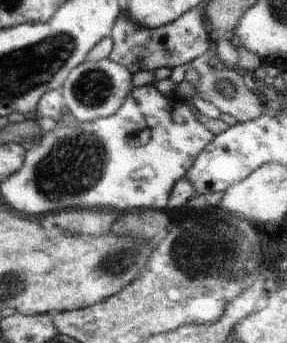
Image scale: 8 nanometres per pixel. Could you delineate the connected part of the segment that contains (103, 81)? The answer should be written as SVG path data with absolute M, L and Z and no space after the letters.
M113 36L106 37L90 53L87 61L74 69L70 74L69 81L62 89L68 109L72 109L72 113L84 123L117 114L130 99L133 91L137 89L136 83L134 83L136 73L120 63L114 63L110 58L115 47Z

